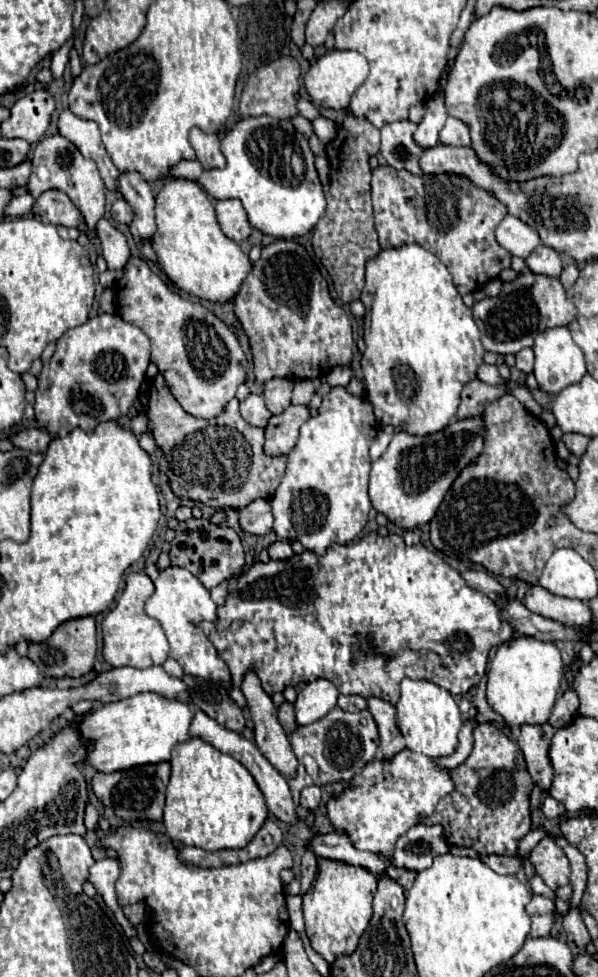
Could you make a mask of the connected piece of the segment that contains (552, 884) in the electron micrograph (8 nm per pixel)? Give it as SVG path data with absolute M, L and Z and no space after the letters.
M545 836L531 850L529 860L535 868L535 874L539 874L551 890L557 890L559 886L565 886L569 882L569 860L551 836Z

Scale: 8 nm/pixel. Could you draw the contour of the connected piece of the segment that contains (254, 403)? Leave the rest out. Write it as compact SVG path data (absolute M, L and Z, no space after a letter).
M251 394L251 396L247 396L247 398L241 402L241 416L243 416L249 424L253 424L253 426L265 428L267 422L269 422L269 418L271 418L271 412L267 410L263 396Z

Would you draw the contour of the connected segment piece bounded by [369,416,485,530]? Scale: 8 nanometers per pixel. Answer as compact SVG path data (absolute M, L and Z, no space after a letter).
M475 416L455 420L445 430L429 436L413 436L407 432L395 434L385 454L373 462L371 468L369 498L373 508L383 512L389 522L403 530L413 530L429 522L455 482L455 476L459 476L465 466L475 464L475 460L481 456L483 432L483 418Z

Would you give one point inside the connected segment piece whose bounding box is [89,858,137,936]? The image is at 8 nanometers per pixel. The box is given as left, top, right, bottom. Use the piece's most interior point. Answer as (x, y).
(104, 874)

